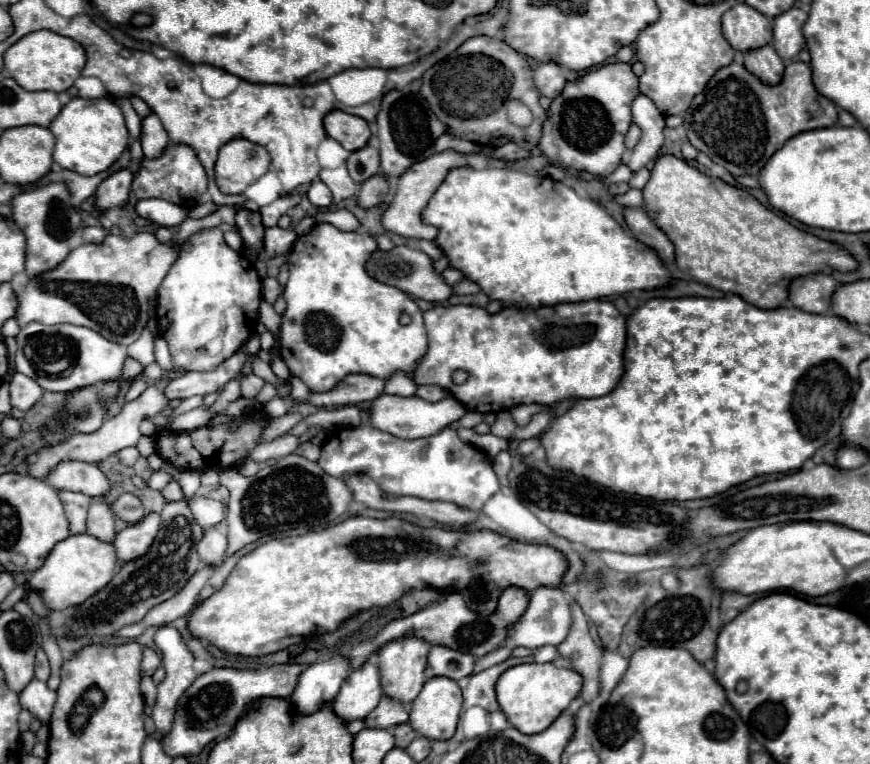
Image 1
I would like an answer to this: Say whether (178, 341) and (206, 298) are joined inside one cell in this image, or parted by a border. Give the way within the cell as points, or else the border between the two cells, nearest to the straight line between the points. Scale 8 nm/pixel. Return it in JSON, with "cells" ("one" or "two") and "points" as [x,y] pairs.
{"cells":"one","points":[[194,318]]}

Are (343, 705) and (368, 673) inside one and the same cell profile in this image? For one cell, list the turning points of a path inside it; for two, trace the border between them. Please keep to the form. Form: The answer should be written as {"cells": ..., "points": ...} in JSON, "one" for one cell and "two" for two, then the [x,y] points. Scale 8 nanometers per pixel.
{"cells":"one","points":[[355,690]]}

